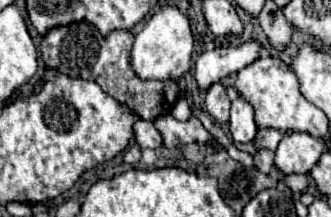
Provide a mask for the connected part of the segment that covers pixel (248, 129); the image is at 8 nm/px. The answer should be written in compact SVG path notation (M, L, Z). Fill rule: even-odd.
M243 97L233 101L233 105L231 105L229 131L231 131L231 137L233 137L235 143L251 143L257 135L253 109Z

